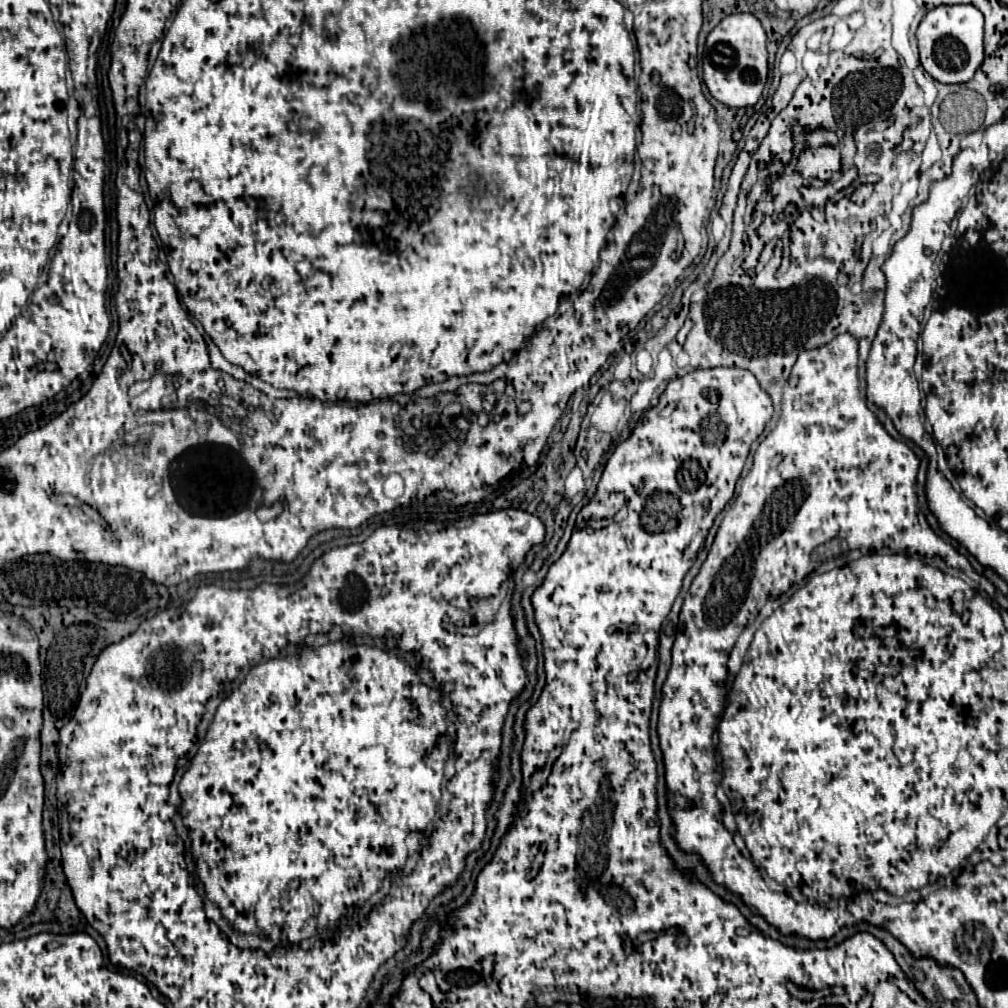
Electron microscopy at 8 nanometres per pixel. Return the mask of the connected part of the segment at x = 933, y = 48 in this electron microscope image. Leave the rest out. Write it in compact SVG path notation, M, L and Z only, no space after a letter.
M941 5L931 9L919 29L919 53L923 69L939 83L967 83L981 67L983 55L983 13L973 5Z

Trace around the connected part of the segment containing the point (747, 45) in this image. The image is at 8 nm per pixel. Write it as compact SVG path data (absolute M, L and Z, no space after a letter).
M751 13L727 15L705 41L703 81L709 93L727 107L753 107L767 81L767 37Z

